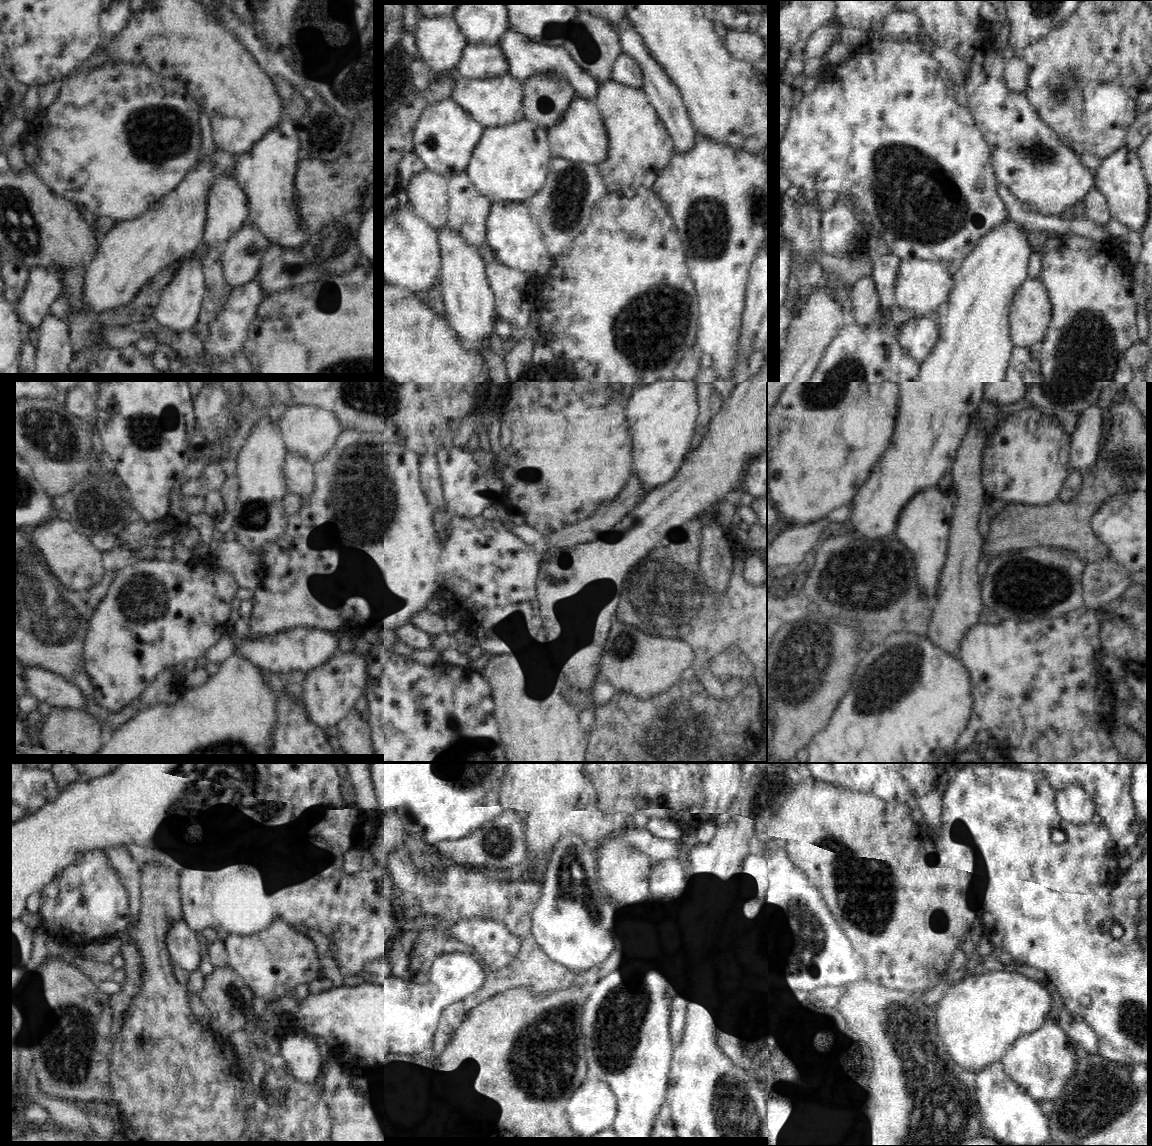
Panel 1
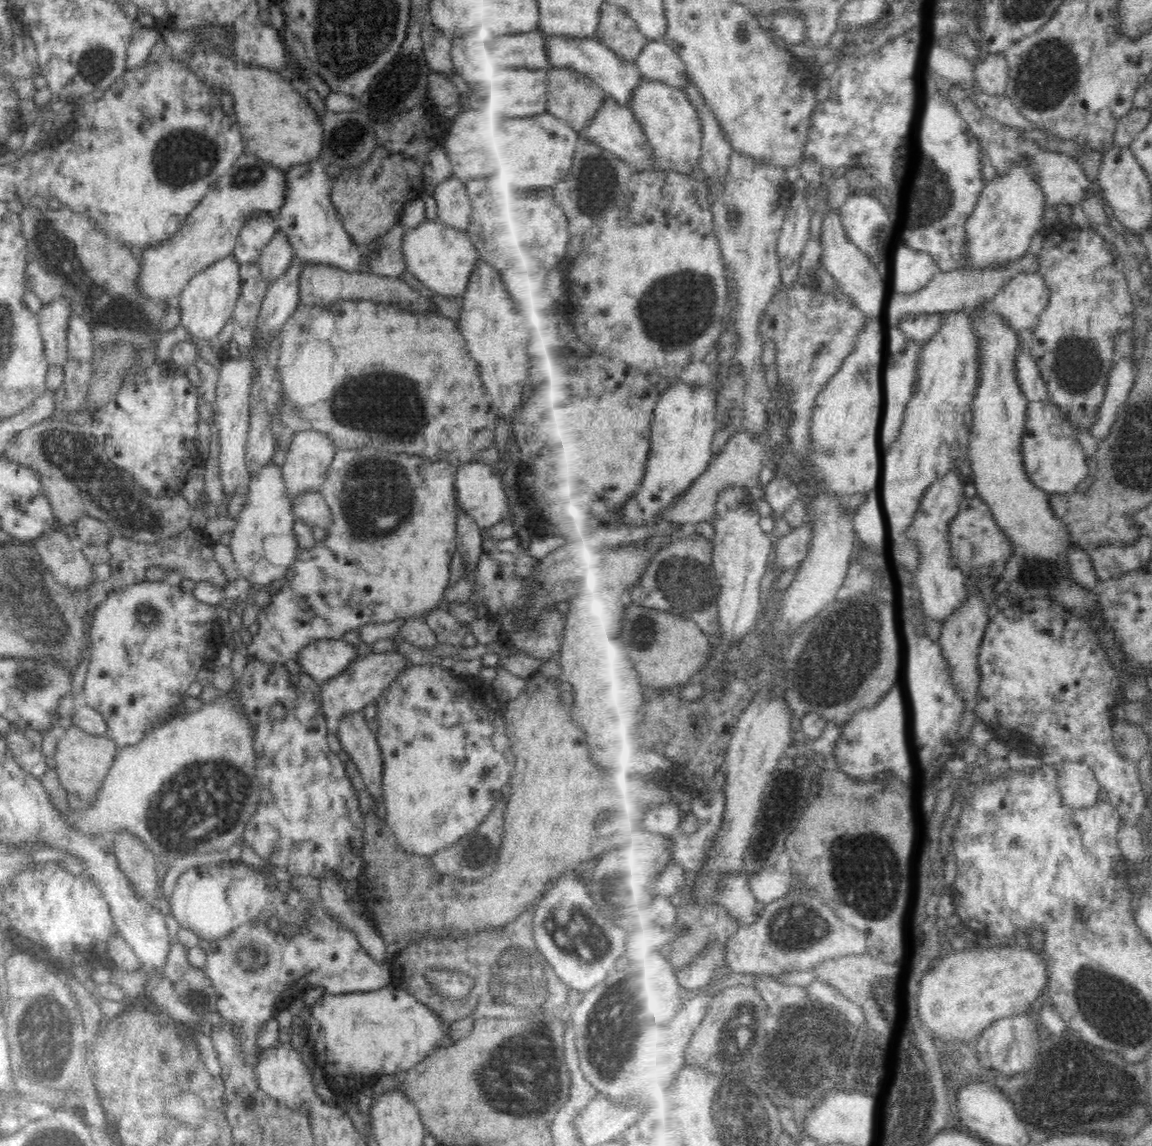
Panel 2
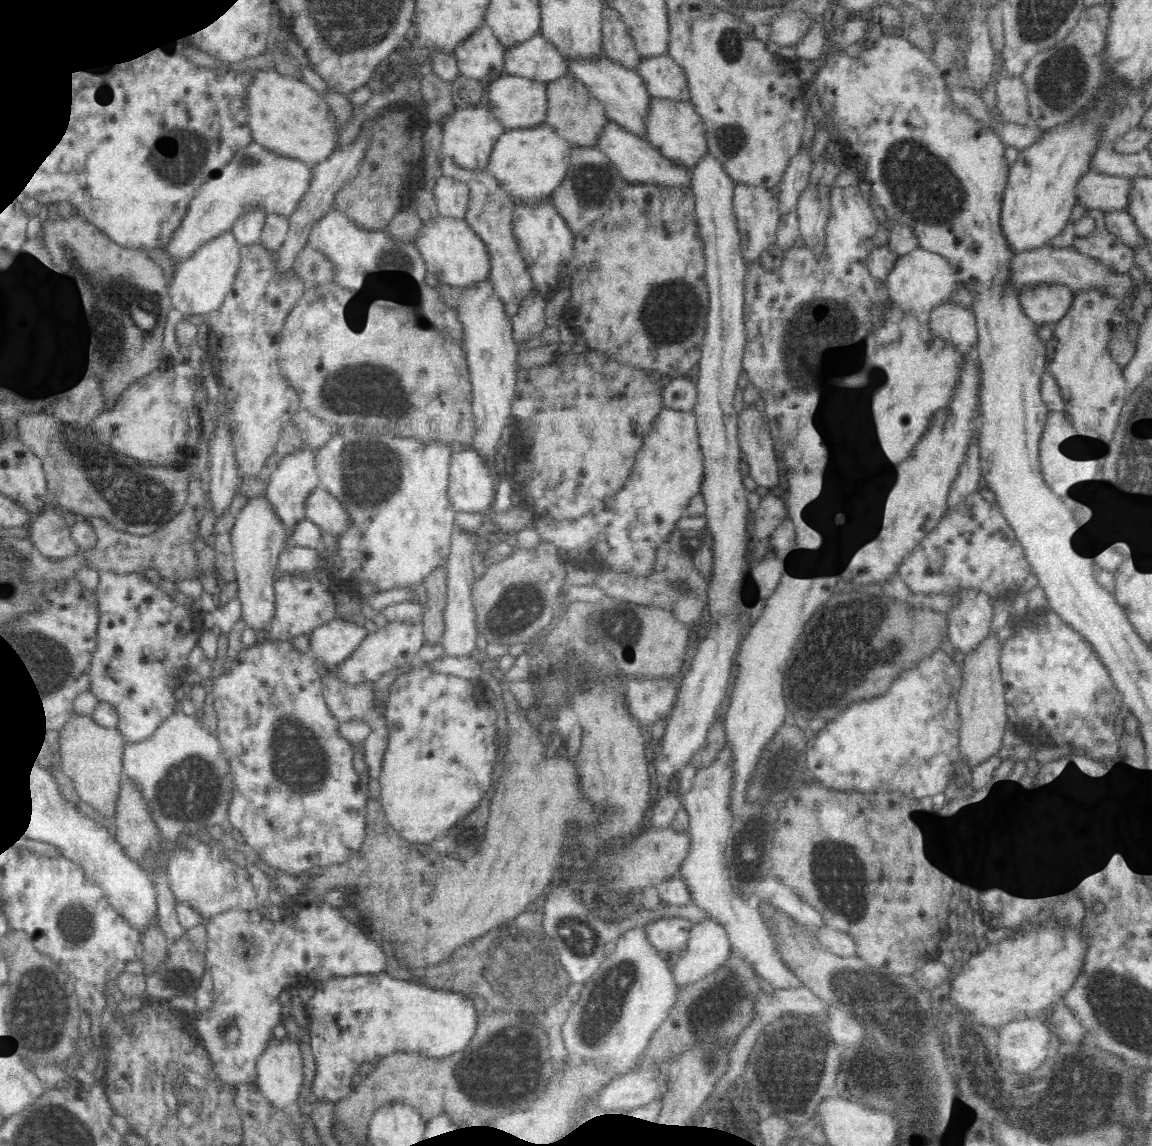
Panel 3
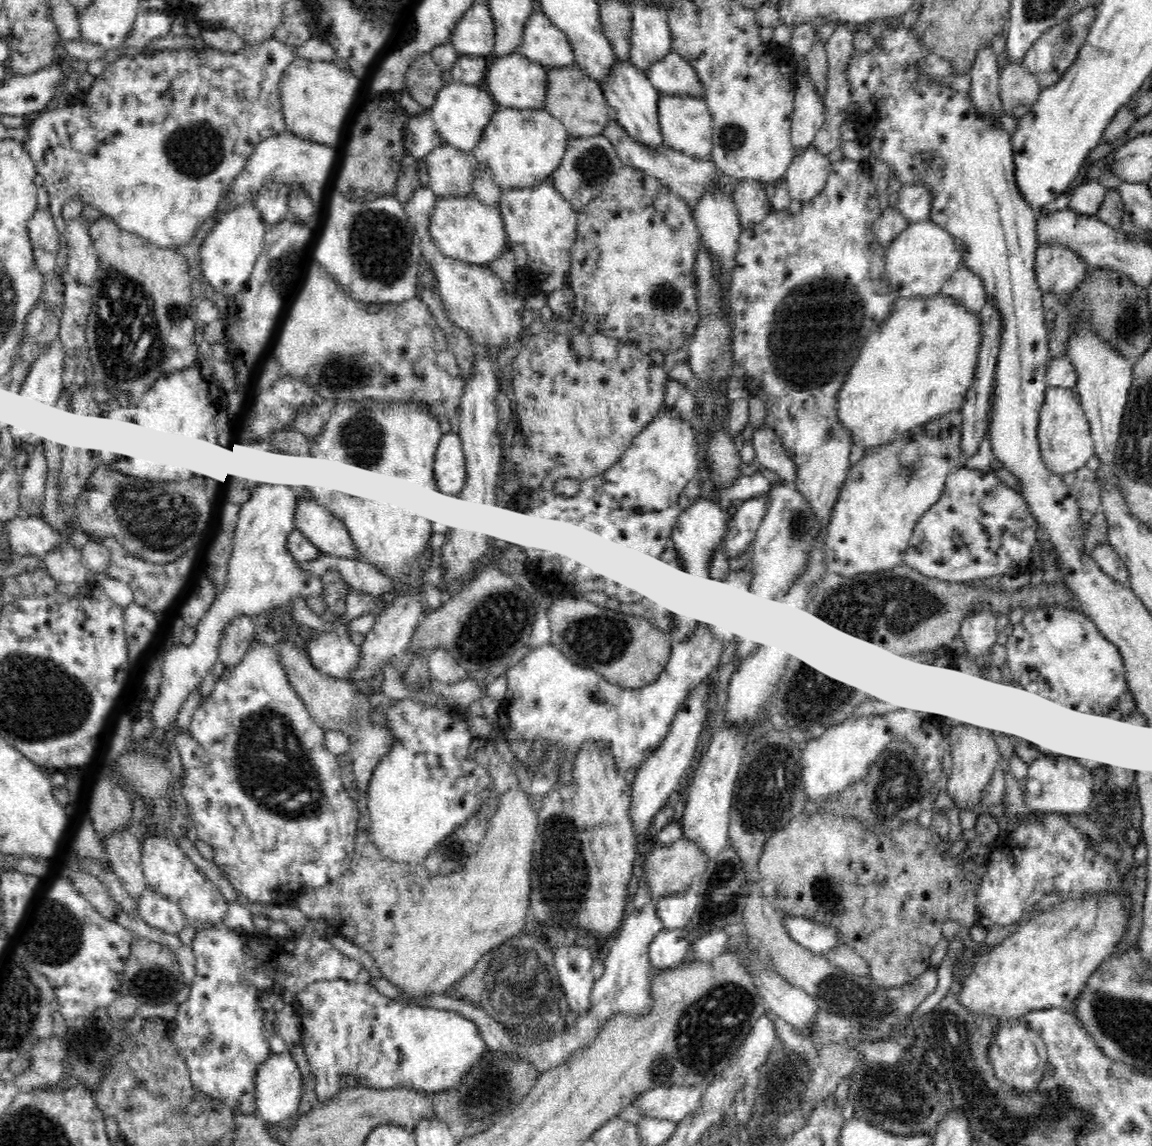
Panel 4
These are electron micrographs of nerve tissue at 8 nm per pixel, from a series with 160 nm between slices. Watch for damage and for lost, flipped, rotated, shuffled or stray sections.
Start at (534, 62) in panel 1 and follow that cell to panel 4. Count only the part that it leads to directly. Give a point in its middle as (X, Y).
(633, 102)

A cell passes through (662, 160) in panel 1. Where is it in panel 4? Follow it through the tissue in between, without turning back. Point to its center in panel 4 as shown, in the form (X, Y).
(685, 122)

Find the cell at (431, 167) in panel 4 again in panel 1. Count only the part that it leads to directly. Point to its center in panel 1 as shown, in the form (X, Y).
(428, 191)

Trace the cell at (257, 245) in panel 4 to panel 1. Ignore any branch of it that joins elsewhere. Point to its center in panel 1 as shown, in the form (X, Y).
(180, 304)

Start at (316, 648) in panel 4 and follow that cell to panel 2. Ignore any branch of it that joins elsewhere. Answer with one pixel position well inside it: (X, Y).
(325, 660)

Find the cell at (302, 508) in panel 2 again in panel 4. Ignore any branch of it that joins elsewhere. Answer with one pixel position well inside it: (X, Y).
(325, 531)

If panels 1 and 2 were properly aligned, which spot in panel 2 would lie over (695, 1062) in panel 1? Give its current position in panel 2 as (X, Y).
(690, 1062)

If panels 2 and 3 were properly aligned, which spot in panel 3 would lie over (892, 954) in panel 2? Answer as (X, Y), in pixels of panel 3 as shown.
(872, 962)

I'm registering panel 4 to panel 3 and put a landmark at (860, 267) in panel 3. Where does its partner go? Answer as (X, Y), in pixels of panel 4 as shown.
(860, 252)

